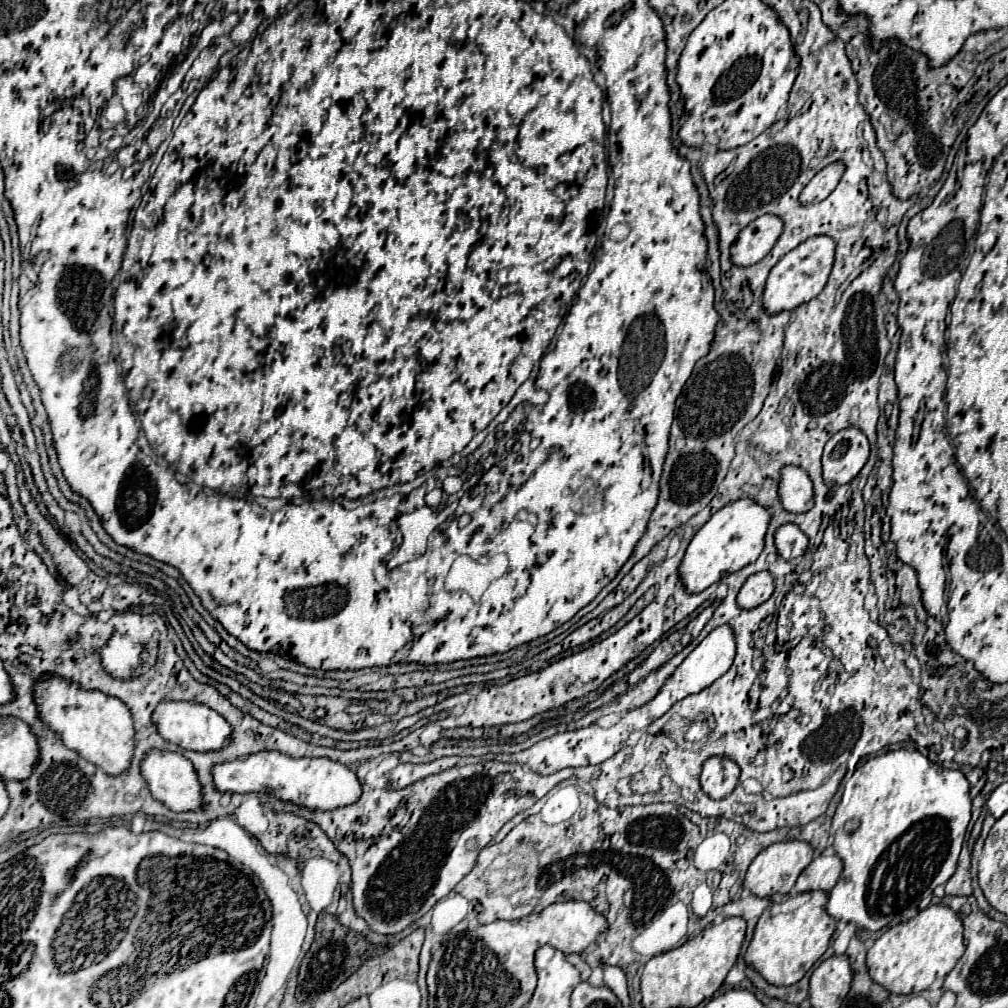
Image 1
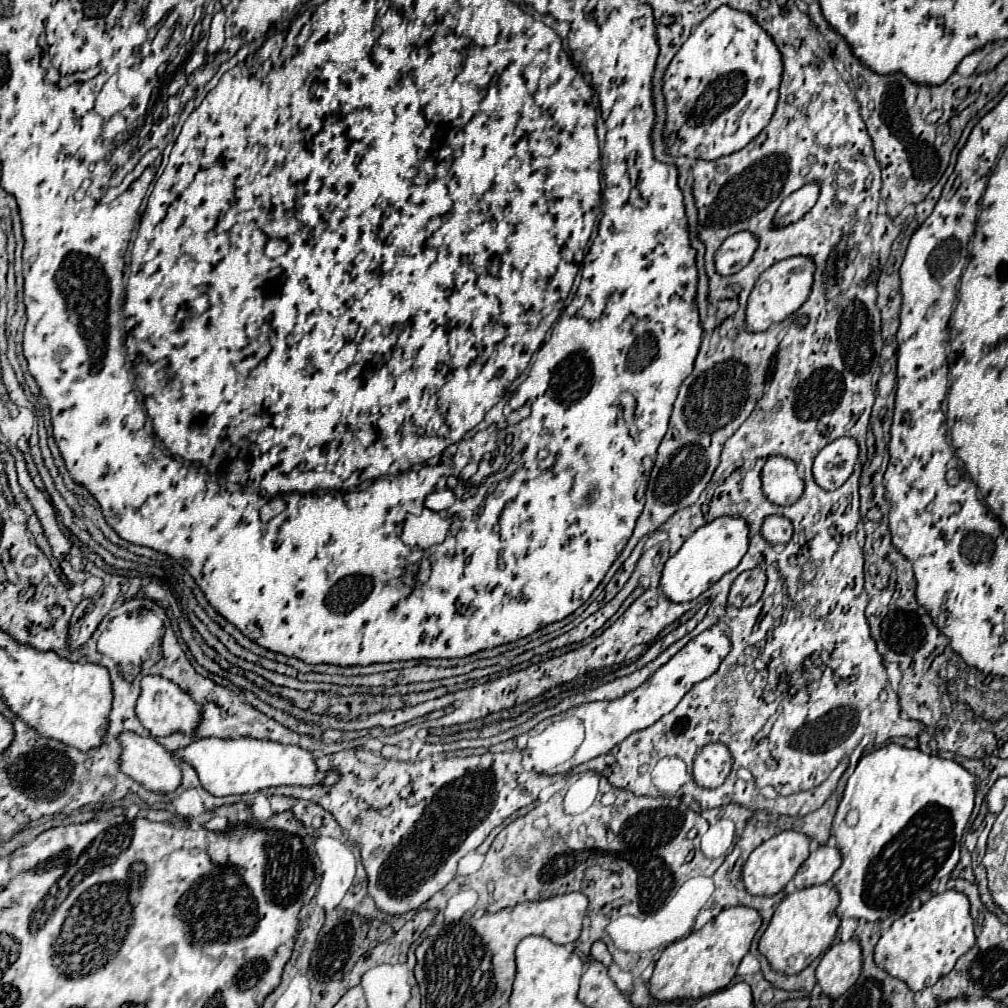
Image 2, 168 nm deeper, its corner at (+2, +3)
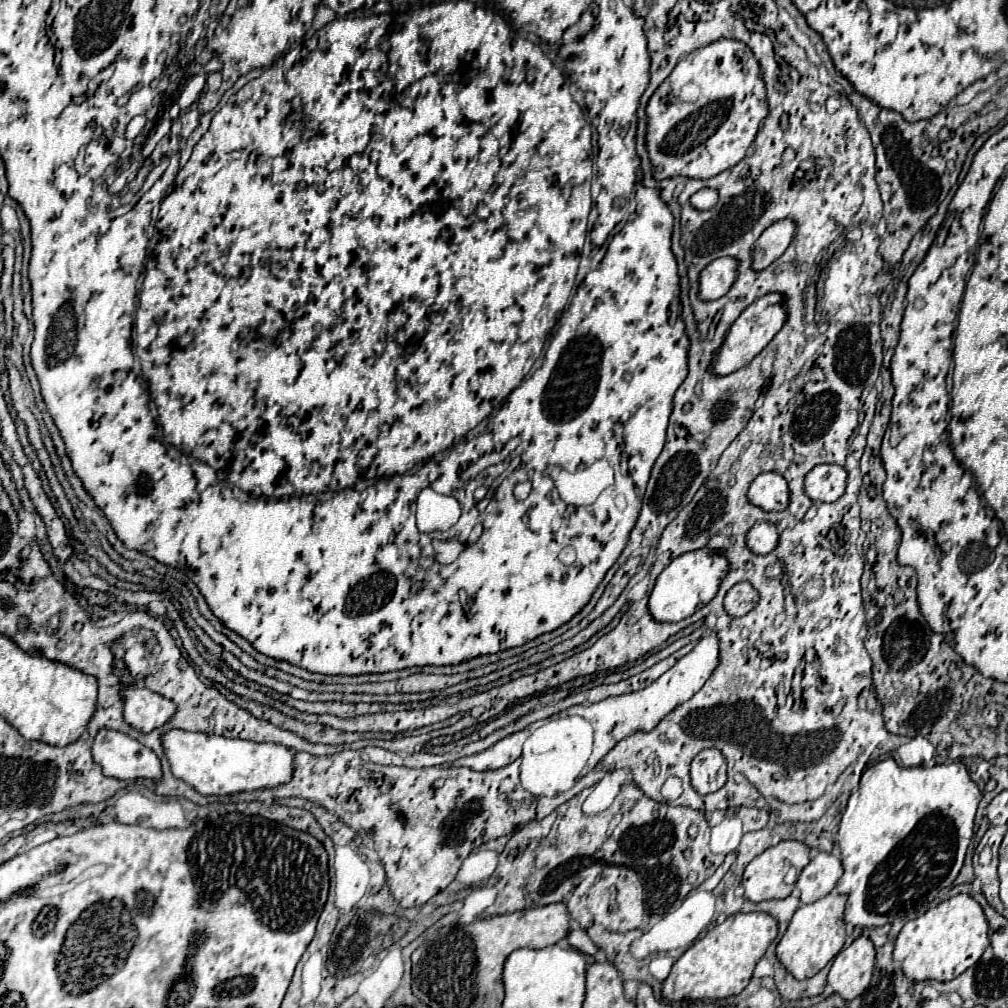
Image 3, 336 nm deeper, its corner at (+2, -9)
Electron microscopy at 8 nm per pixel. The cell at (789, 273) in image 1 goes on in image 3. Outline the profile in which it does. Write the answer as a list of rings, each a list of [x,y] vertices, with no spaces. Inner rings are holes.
[[[768,293],[768,295],[762,295],[760,299],[756,299],[756,303],[752,303],[748,309],[744,309],[742,315],[734,321],[734,325],[730,327],[730,331],[724,339],[724,345],[716,351],[714,373],[728,375],[728,373],[744,367],[746,363],[750,363],[776,337],[776,333],[784,327],[786,319],[788,319],[788,305],[786,305],[784,295]]]

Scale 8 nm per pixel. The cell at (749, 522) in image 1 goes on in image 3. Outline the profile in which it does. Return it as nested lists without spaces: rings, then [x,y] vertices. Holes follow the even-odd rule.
[[[708,547],[688,551],[680,557],[676,557],[658,575],[656,585],[650,593],[648,609],[650,609],[652,617],[660,623],[676,623],[676,621],[690,617],[692,613],[696,613],[700,607],[708,605],[714,599],[714,595],[718,593],[718,587],[724,581],[724,575],[728,575],[728,571],[730,571],[730,563],[728,563],[726,555],[720,551],[708,551]]]

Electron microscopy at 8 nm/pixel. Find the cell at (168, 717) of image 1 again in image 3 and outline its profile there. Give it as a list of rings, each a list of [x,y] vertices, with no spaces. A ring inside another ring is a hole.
[[[126,687],[122,691],[124,703],[124,719],[128,725],[142,733],[150,733],[176,713],[176,705],[162,695],[156,695],[148,687]]]

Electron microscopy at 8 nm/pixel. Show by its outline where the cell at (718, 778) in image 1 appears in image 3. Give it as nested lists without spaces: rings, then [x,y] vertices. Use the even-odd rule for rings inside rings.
[[[716,749],[700,751],[692,761],[690,777],[692,777],[692,787],[700,795],[716,793],[726,785],[726,779],[728,779],[724,755]]]

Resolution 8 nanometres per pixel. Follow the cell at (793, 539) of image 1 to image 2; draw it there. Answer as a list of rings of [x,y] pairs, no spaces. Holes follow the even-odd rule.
[[[768,515],[760,529],[762,537],[772,545],[784,545],[792,537],[792,523],[782,515]]]

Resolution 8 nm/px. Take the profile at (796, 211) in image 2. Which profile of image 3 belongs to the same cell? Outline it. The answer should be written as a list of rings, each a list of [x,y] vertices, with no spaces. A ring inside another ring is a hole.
[[[780,219],[774,225],[770,225],[756,241],[752,249],[754,269],[766,269],[770,263],[774,263],[790,245],[796,231],[796,223],[792,219]]]

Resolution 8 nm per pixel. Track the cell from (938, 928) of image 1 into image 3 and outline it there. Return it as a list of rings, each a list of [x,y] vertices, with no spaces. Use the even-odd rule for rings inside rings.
[[[956,895],[950,897],[946,901],[942,901],[940,905],[928,909],[924,915],[920,915],[918,919],[908,921],[902,931],[898,933],[896,941],[894,941],[894,963],[898,963],[898,967],[904,971],[906,979],[910,979],[912,983],[918,981],[952,981],[956,979],[960,973],[964,973],[970,965],[974,965],[982,953],[986,951],[986,947],[990,945],[988,941],[988,923],[984,917],[982,907],[970,897],[970,895]]]

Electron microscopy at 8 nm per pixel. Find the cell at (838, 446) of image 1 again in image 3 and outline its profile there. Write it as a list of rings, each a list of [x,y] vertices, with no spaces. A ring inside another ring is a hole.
[[[836,463],[816,465],[804,481],[804,491],[814,503],[832,503],[844,495],[848,471]]]

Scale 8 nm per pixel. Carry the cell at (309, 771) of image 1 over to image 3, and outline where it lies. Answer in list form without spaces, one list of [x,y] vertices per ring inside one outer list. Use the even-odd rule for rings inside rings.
[[[174,729],[162,737],[164,753],[174,777],[186,781],[202,795],[232,795],[242,791],[276,789],[292,779],[294,751],[276,743],[254,743],[244,739],[226,739],[208,733],[190,733]]]

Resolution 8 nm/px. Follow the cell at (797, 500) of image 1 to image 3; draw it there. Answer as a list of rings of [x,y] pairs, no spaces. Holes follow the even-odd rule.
[[[760,473],[750,485],[748,499],[764,511],[784,511],[790,503],[788,481],[780,473]]]

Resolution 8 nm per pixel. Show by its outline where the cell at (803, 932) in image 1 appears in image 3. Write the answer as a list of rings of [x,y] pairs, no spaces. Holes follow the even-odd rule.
[[[832,891],[826,897],[796,909],[796,915],[792,917],[792,923],[788,925],[784,937],[780,939],[780,943],[776,947],[778,961],[786,967],[788,973],[794,975],[794,979],[808,979],[808,977],[816,975],[844,947],[842,915],[844,915],[846,899],[848,899],[846,895],[840,895],[840,893]]]

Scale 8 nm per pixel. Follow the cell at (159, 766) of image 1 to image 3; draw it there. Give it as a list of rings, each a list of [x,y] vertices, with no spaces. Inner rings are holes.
[[[102,729],[94,739],[92,755],[106,777],[126,781],[132,779],[152,779],[156,783],[160,781],[162,767],[156,753],[120,731]]]

